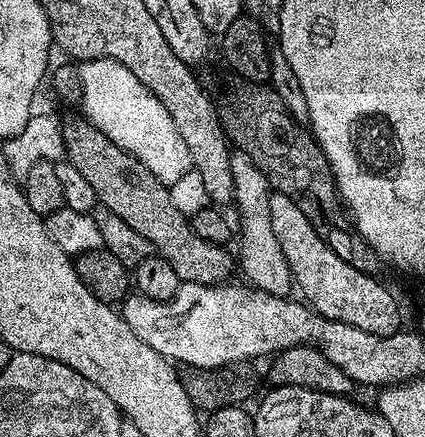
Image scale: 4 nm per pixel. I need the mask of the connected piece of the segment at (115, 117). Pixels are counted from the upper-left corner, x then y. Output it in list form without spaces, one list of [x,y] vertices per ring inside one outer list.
[[[95,59],[80,62],[79,68],[83,90],[79,108],[85,112],[82,113],[84,120],[111,139],[111,143],[139,159],[155,179],[167,186],[190,172],[187,146],[183,139],[179,139],[179,131],[175,131],[175,123],[171,123],[171,115],[167,115],[167,107],[163,107],[163,103],[159,103],[159,99],[155,99],[155,95],[147,91],[147,87],[143,87],[127,67],[123,67],[123,63]]]

